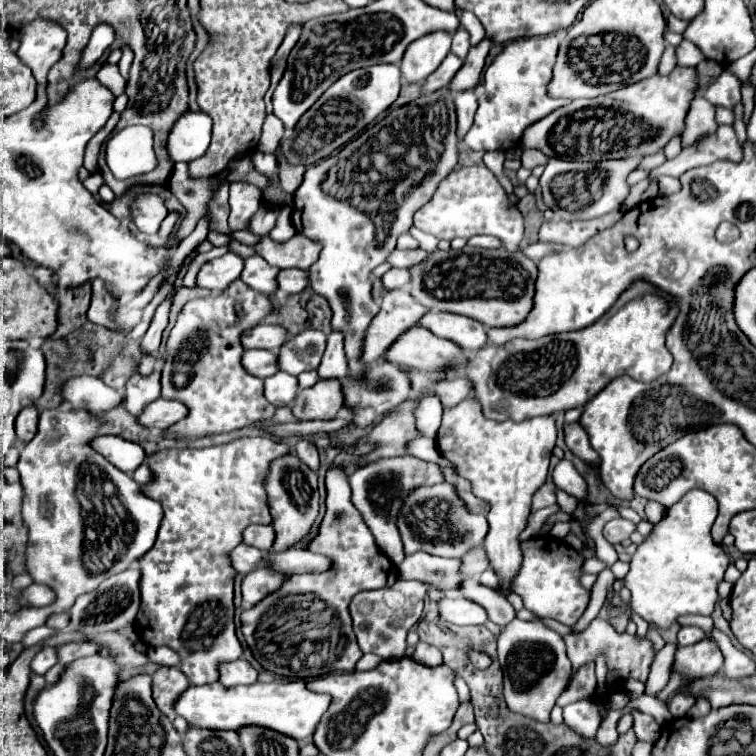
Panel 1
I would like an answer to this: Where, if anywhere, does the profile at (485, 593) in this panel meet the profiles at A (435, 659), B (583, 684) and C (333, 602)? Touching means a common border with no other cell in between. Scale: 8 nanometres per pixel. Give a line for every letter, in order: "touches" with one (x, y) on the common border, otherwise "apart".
A: apart
B: apart
C: apart

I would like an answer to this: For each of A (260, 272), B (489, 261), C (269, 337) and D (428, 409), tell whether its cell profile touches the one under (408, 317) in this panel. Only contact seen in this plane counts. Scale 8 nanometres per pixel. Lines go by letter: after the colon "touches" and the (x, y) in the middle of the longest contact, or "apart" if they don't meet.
A: apart
B: touches (417, 299)
C: apart
D: apart

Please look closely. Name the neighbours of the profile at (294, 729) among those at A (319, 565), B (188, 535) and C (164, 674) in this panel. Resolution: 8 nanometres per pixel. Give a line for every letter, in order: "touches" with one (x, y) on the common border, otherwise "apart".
A: apart
B: touches (203, 684)
C: touches (178, 698)

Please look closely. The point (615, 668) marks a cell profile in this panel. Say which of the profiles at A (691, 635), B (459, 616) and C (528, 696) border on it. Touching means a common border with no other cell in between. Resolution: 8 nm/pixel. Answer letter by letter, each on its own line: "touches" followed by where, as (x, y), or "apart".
A: apart
B: apart
C: touches (567, 656)

